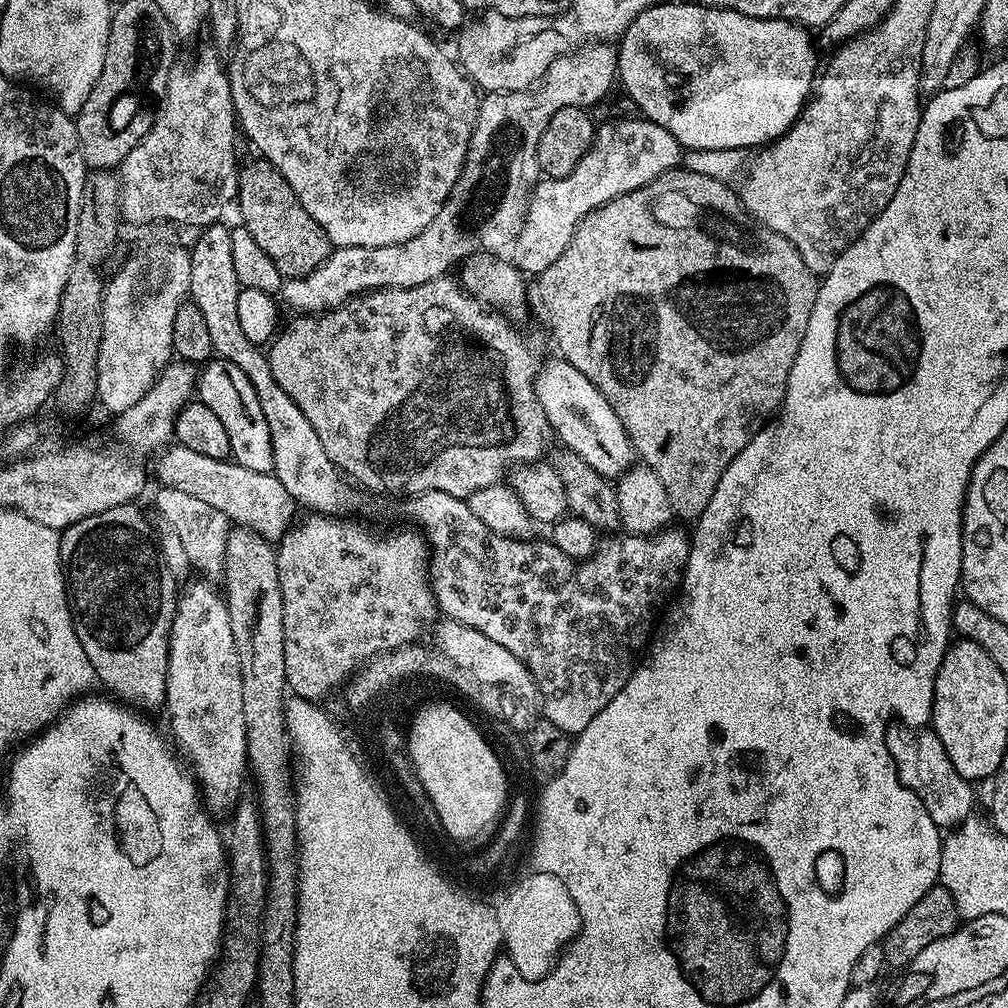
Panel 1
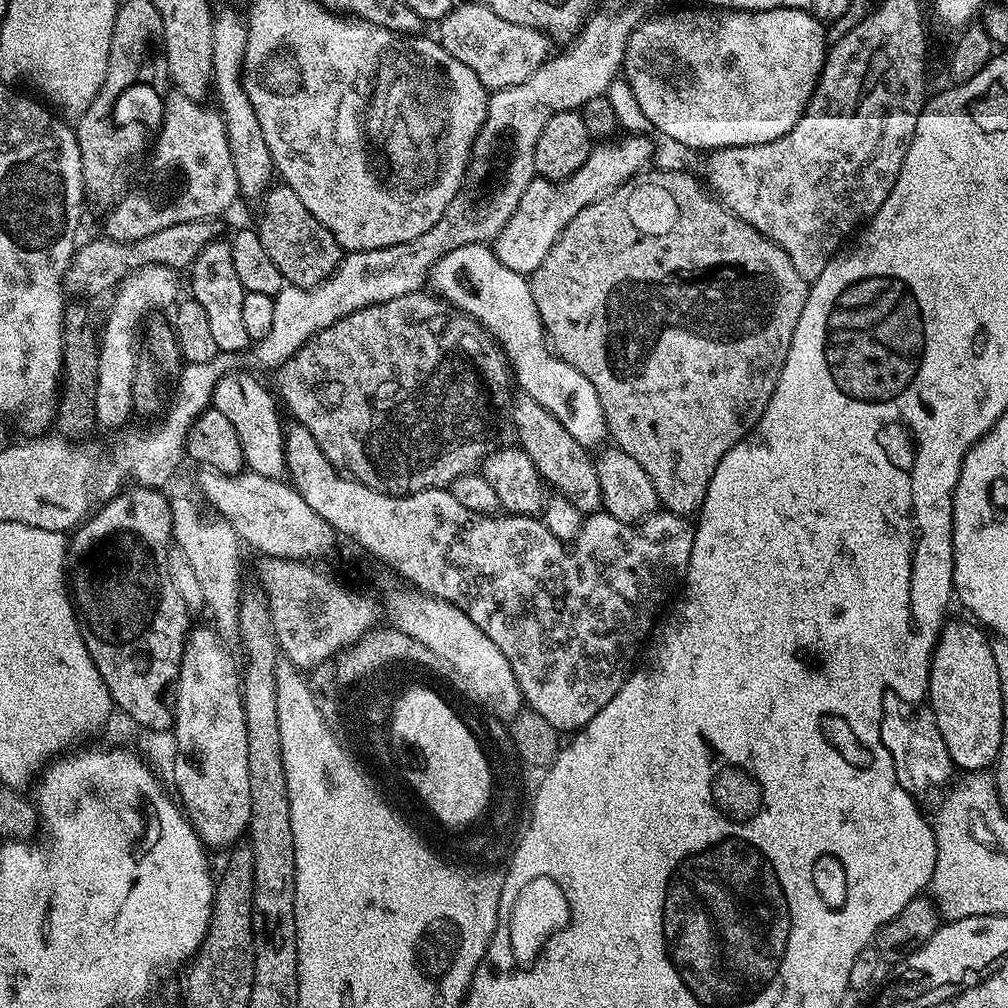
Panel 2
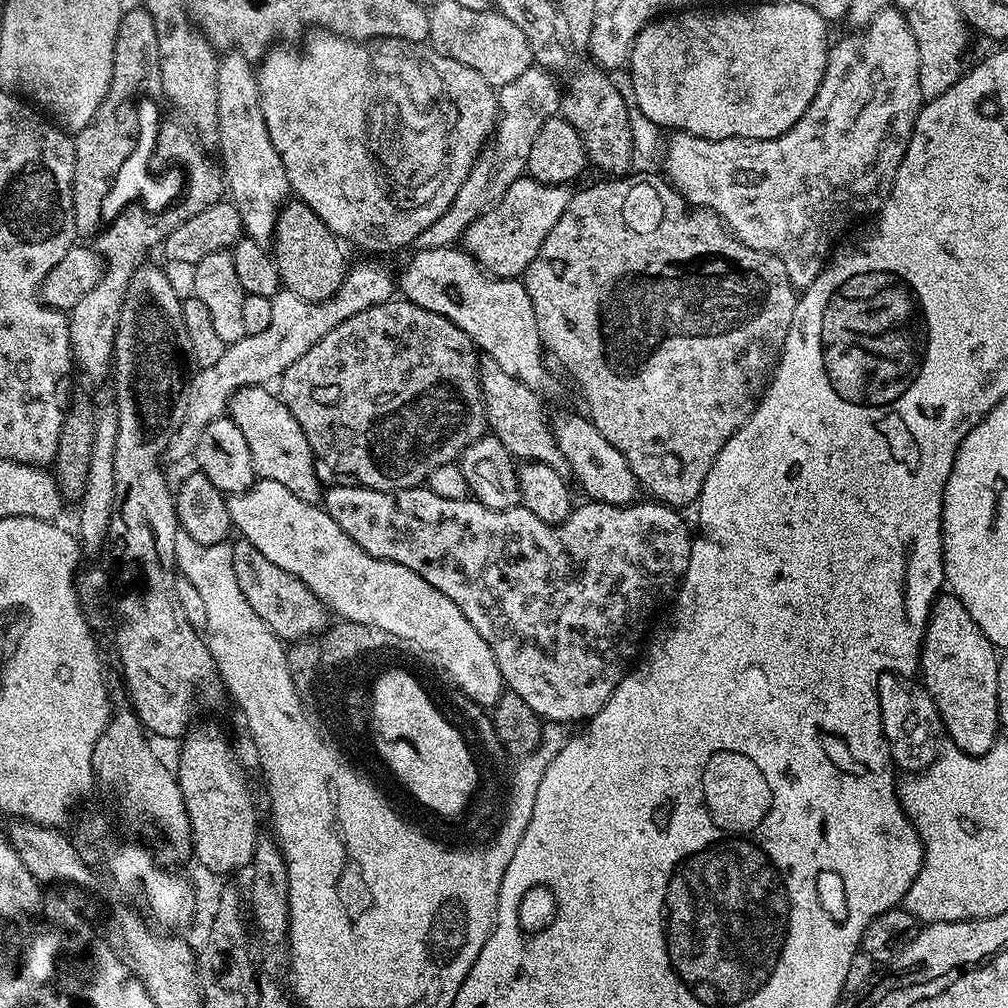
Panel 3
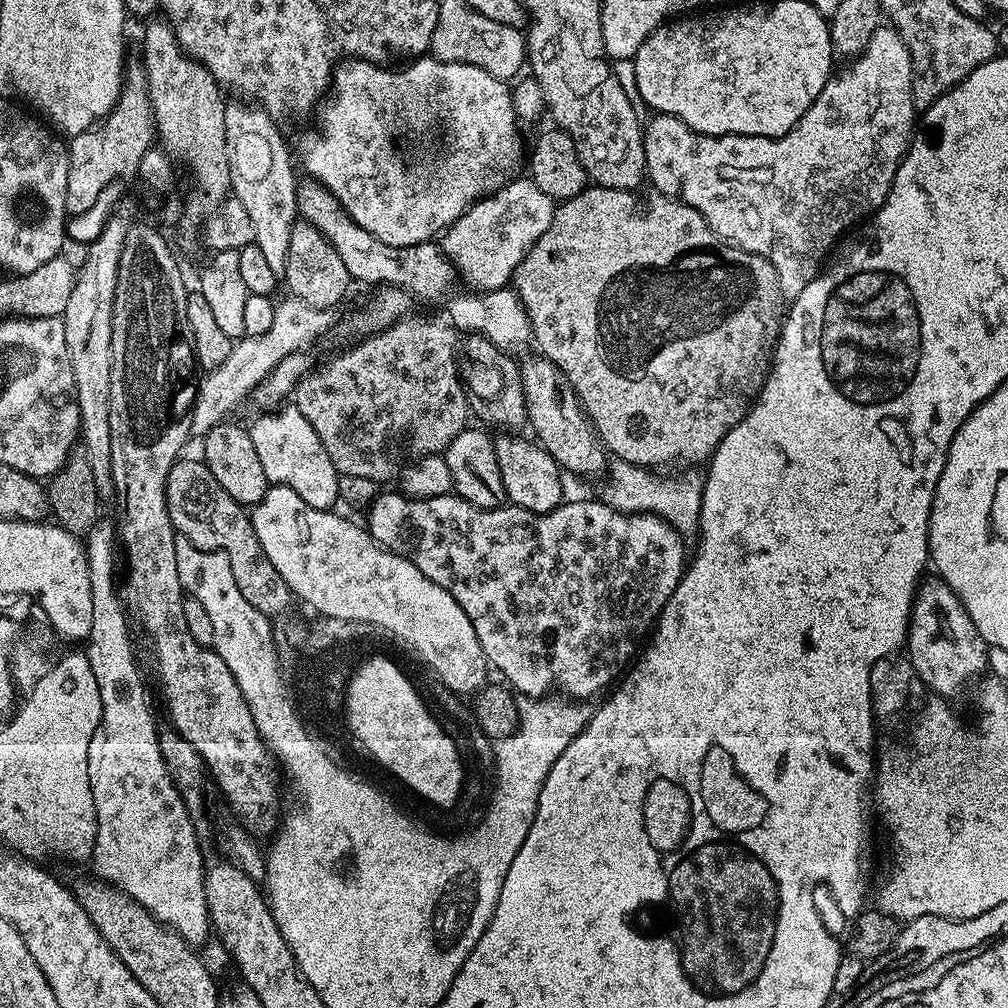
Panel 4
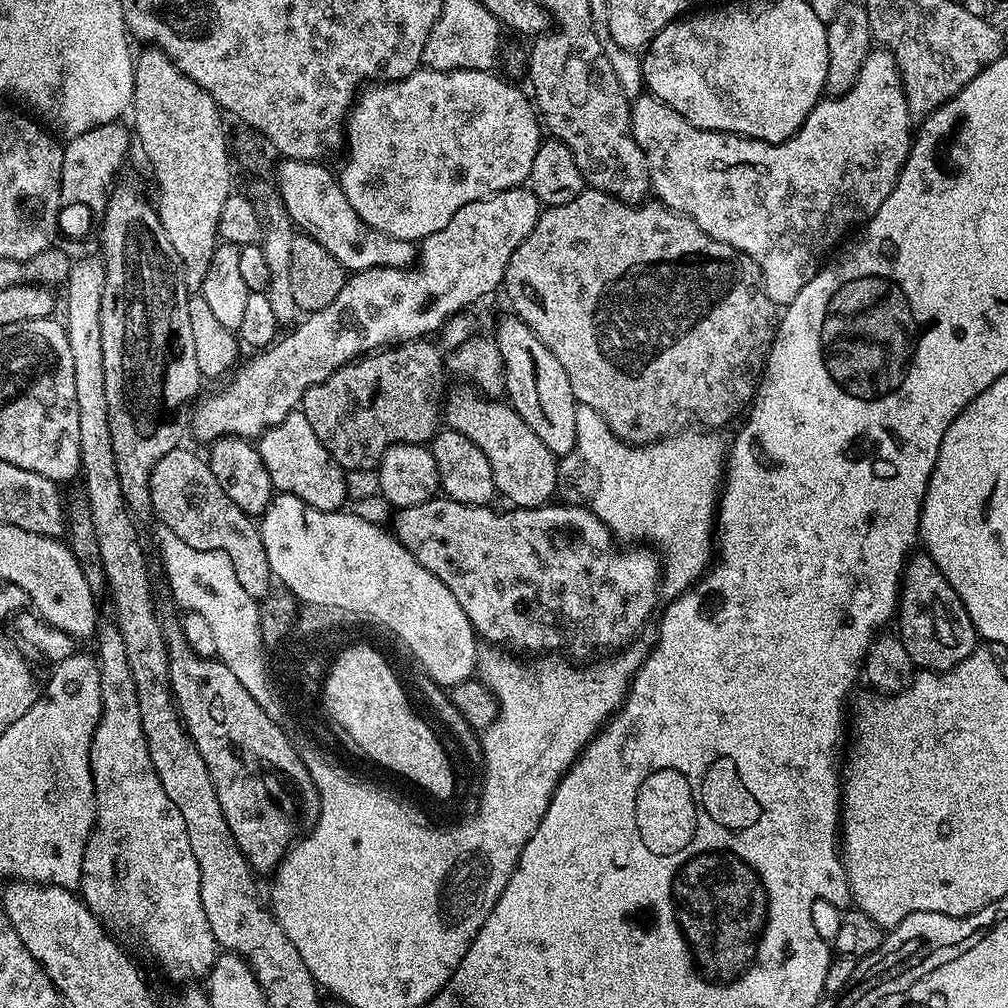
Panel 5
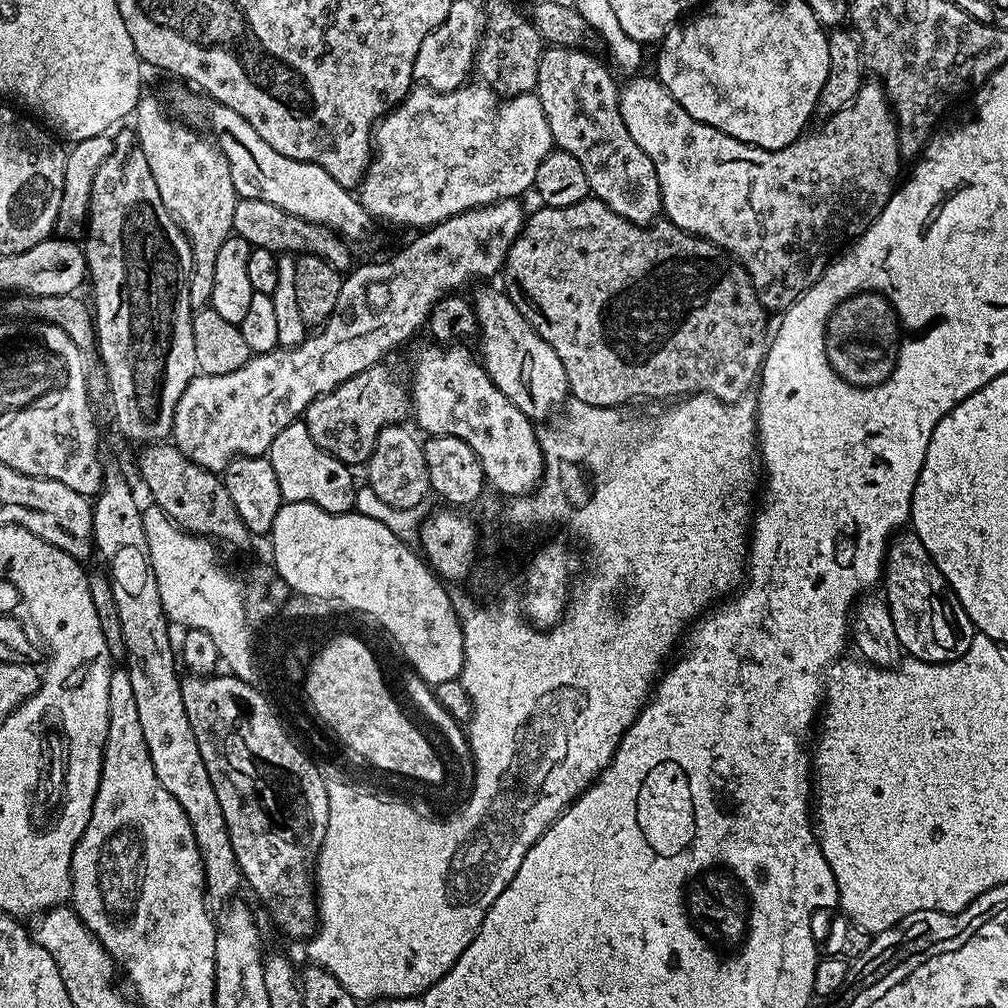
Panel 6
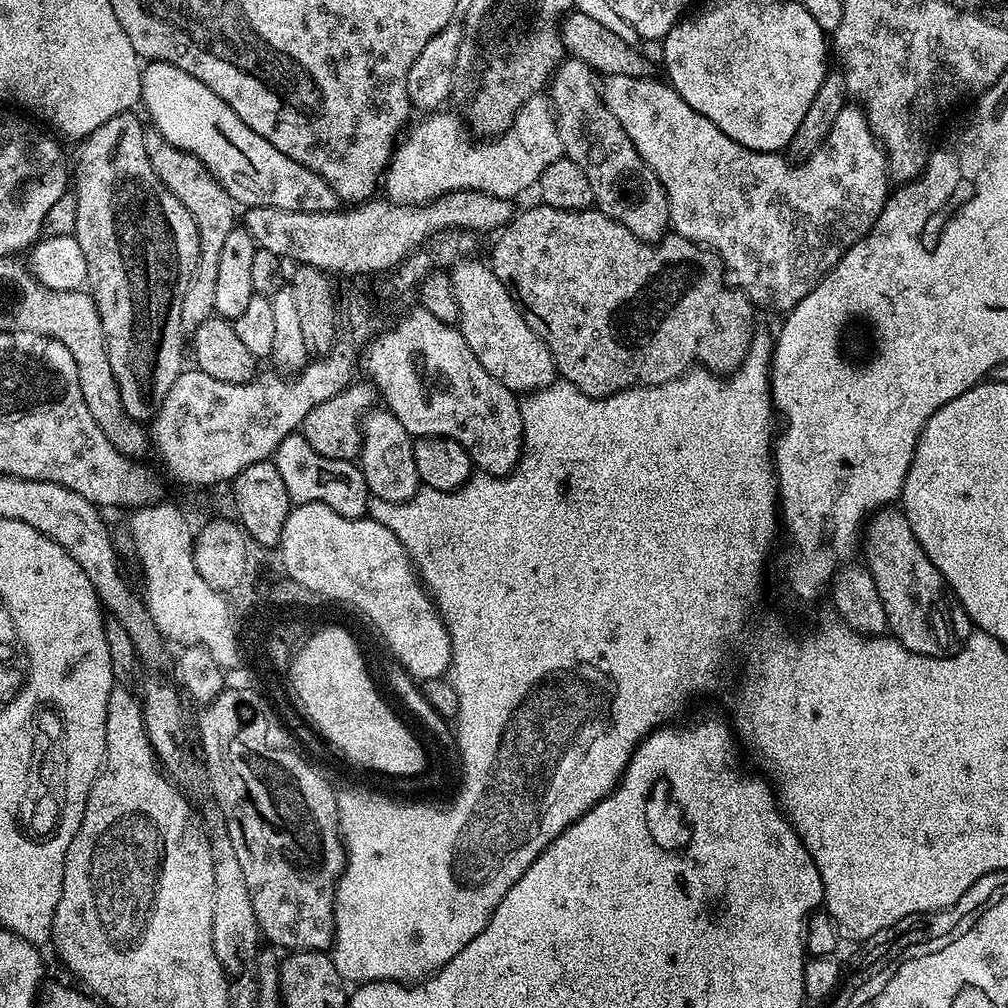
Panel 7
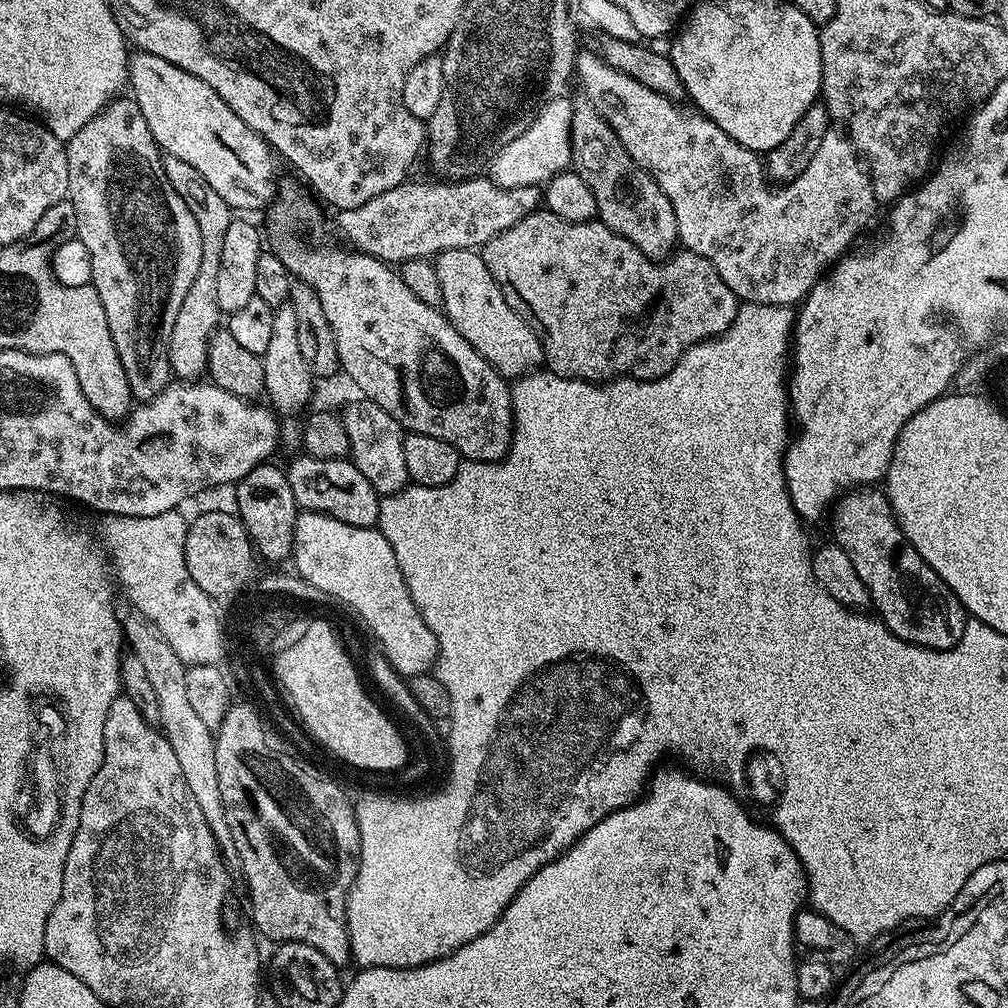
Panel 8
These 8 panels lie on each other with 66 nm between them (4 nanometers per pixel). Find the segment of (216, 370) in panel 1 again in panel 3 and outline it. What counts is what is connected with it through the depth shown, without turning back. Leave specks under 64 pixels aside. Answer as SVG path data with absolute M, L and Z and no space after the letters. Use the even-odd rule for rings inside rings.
M264 386L240 388L232 396L230 415L233 422L242 430L246 442L250 445L250 458L254 458L257 477L261 480L278 482L290 490L302 502L319 505L322 500L320 476L316 473L318 461L312 452L302 426L298 426L298 418L290 414L283 400L275 391Z

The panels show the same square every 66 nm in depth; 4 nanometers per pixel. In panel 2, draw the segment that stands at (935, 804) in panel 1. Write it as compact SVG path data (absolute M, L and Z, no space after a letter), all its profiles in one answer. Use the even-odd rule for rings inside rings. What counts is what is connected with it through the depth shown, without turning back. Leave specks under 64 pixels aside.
M889 694L884 697L880 729L882 742L886 750L890 750L894 762L894 774L898 774L898 782L911 796L923 798L931 792L939 793L953 783L954 765L946 750L946 742L942 742L942 730L938 730L931 707L913 706L900 696Z

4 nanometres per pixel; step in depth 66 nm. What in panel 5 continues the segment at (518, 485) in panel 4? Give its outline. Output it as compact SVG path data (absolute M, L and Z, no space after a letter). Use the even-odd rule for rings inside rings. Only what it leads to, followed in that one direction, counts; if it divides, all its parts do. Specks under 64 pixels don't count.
M456 388L442 408L442 420L458 434L466 434L490 462L497 493L518 508L542 508L558 492L558 460L552 451L522 422L522 418L507 403L485 398L476 388Z

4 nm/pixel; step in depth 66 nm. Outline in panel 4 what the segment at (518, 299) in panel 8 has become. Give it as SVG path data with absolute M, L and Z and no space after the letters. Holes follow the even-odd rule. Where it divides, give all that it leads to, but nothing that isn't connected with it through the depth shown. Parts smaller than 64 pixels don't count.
M589 186L574 198L563 201L552 215L550 226L546 226L546 234L534 242L526 258L522 258L516 267L510 284L526 310L532 327L532 340L540 347L539 355L549 360L568 379L601 444L611 455L613 452L616 460L649 470L663 469L660 468L663 464L672 464L675 460L680 464L688 464L684 466L703 465L716 451L722 438L726 438L726 434L730 434L730 430L734 430L734 426L746 418L748 409L764 389L776 343L784 328L786 301L778 274L774 266L766 262L766 258L720 239L704 215L682 201L663 196L655 190L644 191Z

